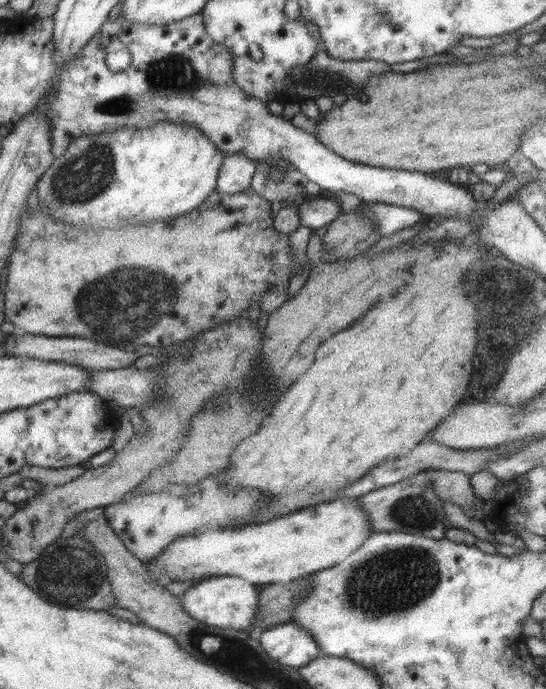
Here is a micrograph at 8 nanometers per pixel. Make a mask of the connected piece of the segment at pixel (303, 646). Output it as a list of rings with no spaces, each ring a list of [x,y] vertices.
[[[293,621],[276,624],[259,634],[257,641],[278,664],[299,670],[319,655],[317,641]]]

